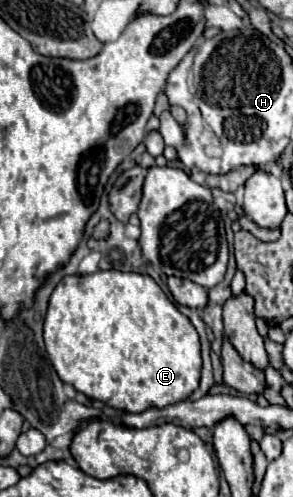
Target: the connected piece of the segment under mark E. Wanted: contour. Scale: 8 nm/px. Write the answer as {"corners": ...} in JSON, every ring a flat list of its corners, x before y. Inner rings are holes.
{"corners":[[97,271,91,275,63,277,51,295,43,337,51,365,63,383,119,411,143,413,151,407,163,409,189,399,199,387,203,365,199,335,191,321,167,299,163,289,149,275]]}

